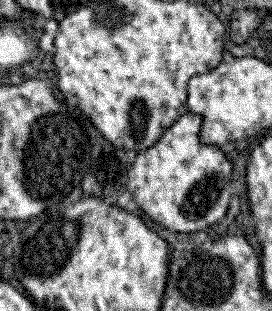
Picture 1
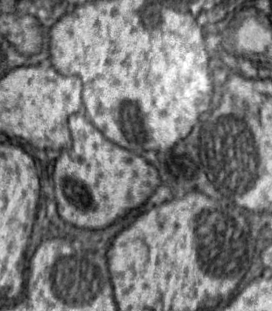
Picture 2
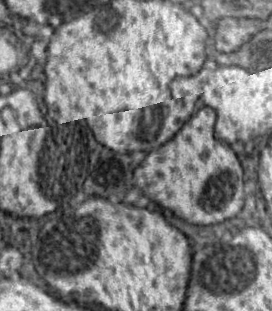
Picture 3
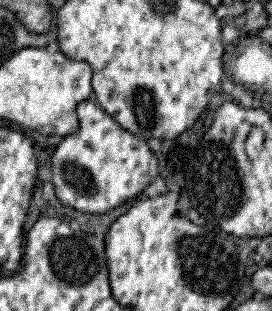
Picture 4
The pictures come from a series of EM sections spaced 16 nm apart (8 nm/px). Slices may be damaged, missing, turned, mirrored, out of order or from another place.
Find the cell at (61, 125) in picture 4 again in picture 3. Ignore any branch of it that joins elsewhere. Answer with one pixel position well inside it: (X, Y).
(256, 95)

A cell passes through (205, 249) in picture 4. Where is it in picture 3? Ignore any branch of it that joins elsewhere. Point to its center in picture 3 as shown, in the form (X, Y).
(121, 258)

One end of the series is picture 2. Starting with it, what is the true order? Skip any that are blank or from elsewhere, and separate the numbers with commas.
2, 4, 3, 1

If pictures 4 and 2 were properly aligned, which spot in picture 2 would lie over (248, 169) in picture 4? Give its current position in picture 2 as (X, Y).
(264, 140)

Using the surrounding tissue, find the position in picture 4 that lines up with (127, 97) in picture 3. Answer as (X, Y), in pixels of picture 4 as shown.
(137, 74)

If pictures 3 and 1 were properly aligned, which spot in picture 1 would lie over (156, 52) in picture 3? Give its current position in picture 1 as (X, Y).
(179, 52)

